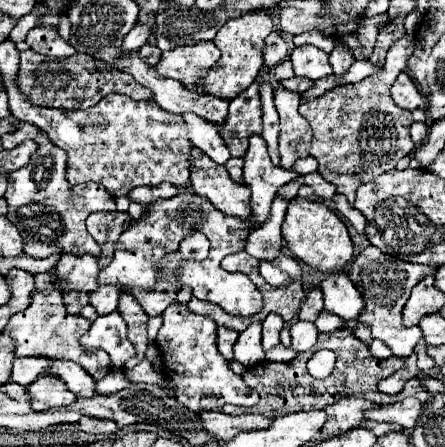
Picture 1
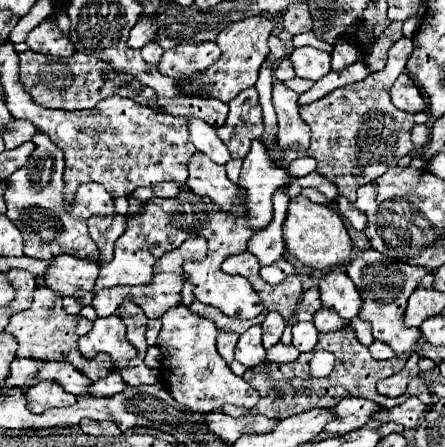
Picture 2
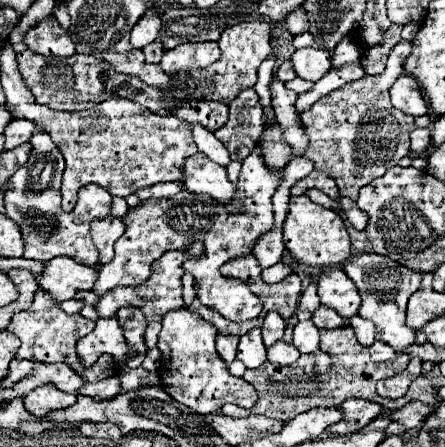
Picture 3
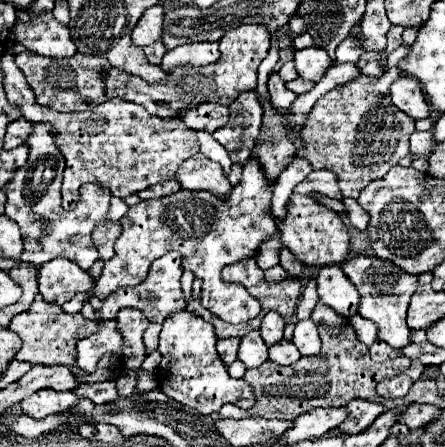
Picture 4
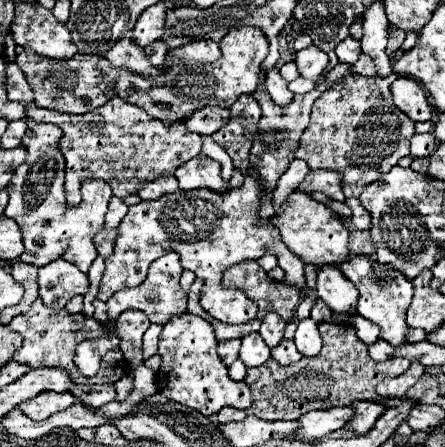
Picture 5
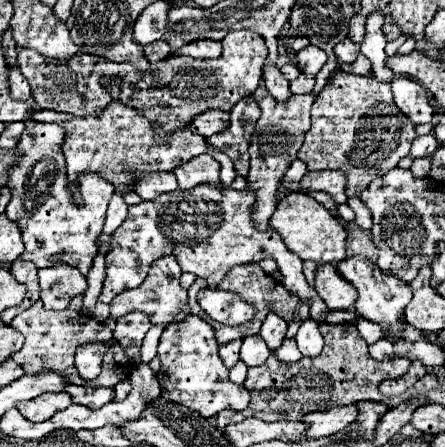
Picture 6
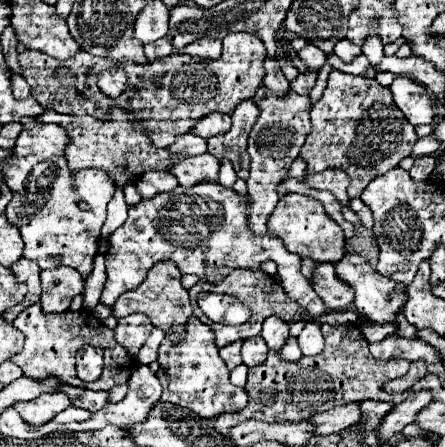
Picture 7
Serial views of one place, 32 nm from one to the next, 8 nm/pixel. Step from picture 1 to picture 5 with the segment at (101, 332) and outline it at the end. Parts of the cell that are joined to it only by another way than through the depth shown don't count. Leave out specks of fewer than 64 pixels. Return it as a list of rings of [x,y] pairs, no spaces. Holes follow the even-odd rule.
[[[106,322],[104,336],[98,336],[96,340],[84,340],[82,344],[78,344],[78,352],[76,352],[74,362],[84,376],[94,376],[98,372],[98,364],[100,364],[102,356],[108,350],[118,348],[118,344],[120,344],[120,338],[116,336],[114,324]]]

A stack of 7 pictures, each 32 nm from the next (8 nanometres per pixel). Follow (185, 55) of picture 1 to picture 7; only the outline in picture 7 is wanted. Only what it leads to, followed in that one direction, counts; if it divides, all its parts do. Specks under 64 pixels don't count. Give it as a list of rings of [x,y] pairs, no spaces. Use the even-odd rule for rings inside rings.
[[[200,38],[192,44],[188,44],[186,48],[182,48],[184,54],[190,54],[190,56],[202,56],[202,58],[214,58],[214,56],[220,56],[222,52],[222,42],[220,40],[214,40],[214,38]]]

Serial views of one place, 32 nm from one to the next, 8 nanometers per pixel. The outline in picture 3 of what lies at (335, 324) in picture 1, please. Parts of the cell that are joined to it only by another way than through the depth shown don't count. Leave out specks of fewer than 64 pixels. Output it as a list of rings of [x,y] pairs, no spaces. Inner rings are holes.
[[[320,306],[320,308],[314,312],[312,322],[314,322],[316,328],[320,328],[320,330],[334,330],[334,328],[342,328],[344,324],[348,324],[348,320],[340,318],[336,312],[332,312],[332,308],[326,308],[326,306]]]

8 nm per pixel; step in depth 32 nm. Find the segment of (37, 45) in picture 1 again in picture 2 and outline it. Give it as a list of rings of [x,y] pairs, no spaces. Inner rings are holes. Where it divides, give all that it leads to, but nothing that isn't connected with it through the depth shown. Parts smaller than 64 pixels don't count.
[[[44,20],[42,24],[38,24],[34,30],[28,32],[26,44],[30,46],[30,50],[46,54],[46,56],[72,56],[74,54],[74,46],[72,42],[62,36],[58,24]]]

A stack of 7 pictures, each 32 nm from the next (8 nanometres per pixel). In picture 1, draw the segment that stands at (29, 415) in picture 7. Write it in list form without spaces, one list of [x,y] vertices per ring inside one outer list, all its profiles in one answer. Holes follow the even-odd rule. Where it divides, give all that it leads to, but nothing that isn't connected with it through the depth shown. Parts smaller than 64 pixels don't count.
[[[40,374],[32,384],[28,384],[34,410],[48,410],[54,406],[70,406],[76,402],[76,394],[64,388],[64,380],[58,376]]]

